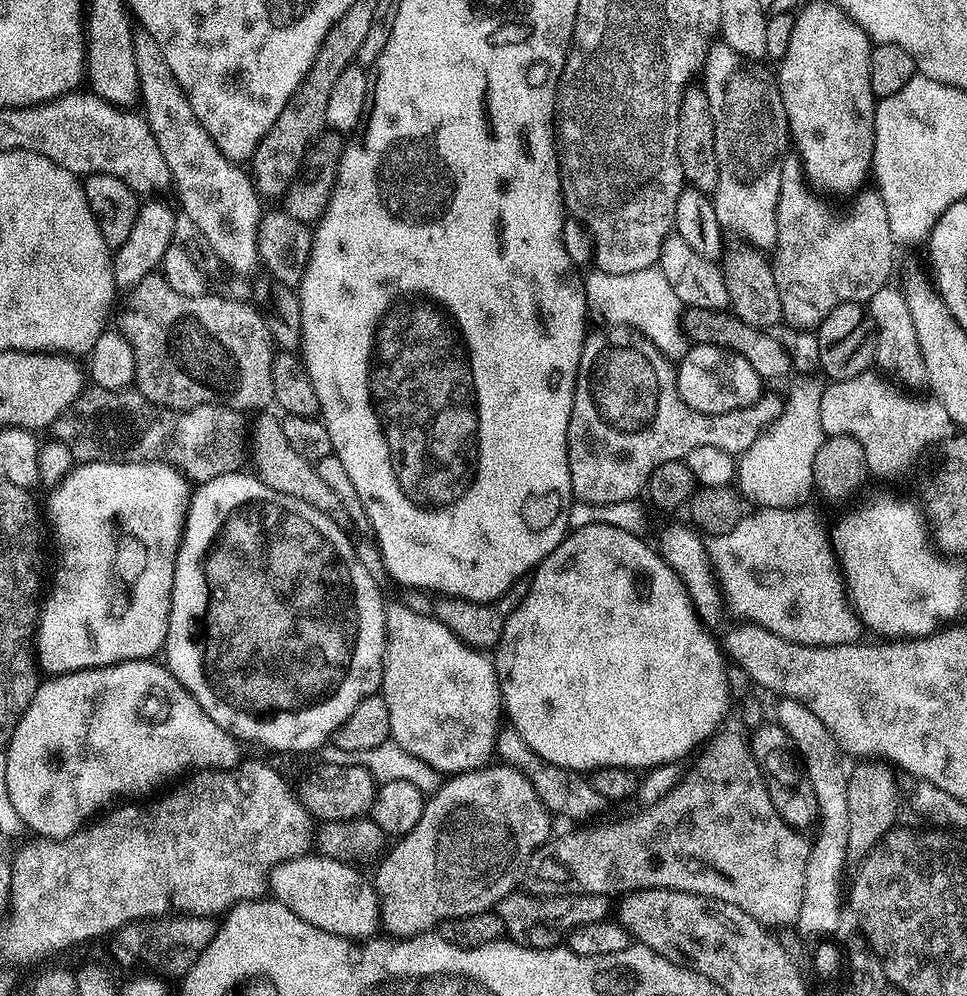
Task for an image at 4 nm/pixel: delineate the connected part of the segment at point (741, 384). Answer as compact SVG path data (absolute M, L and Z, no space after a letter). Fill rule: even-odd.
M692 344L685 356L679 357L675 365L676 370L676 389L690 406L690 410L698 410L702 414L726 414L730 410L745 408L755 404L756 399L762 395L762 381L758 374L754 374L754 366L746 362L746 358L737 356L734 352L729 352L726 348L720 348L716 344Z

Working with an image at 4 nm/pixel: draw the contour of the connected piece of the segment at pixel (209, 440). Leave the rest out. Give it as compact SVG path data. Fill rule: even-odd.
M95 386L85 387L78 399L76 399L57 420L52 423L50 432L53 437L62 442L66 442L67 448L70 449L73 461L81 464L89 464L95 460L101 460L107 464L149 464L150 462L158 462L159 464L168 464L172 468L179 470L189 481L196 484L205 484L208 480L218 478L222 474L234 474L241 471L250 460L250 424L246 419L245 413L237 412L235 408L227 408L225 404L203 404L202 406L194 406L193 408L163 408L154 402L150 402L142 395L141 392L132 388L119 388L118 390L106 390Z

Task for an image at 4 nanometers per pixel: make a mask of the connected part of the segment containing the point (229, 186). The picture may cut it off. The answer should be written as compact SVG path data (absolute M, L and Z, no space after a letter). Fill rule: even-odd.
M143 30L134 35L134 66L138 66L140 100L144 104L142 115L154 134L154 142L158 142L158 150L162 150L162 158L166 158L174 190L180 194L180 204L184 207L183 215L188 216L210 242L228 272L250 275L260 264L258 226L262 215L262 198L256 192L251 175L245 169L243 172L237 161L226 158L214 138L206 134L158 42Z

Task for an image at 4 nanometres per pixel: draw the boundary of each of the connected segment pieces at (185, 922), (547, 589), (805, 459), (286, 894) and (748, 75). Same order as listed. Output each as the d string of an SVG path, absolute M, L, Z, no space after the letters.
M172 914L167 918L153 918L150 920L135 920L132 924L127 924L116 929L112 940L112 952L116 955L116 960L120 964L141 964L144 968L149 968L149 973L160 978L176 976L183 978L194 966L194 962L200 957L204 947L214 938L218 927L215 919L206 916L185 916L183 914Z
M595 524L594 526L582 526L574 528L565 536L564 541L559 544L556 549L546 557L542 563L537 564L530 576L528 585L528 593L526 598L522 598L522 602L514 611L506 618L504 629L502 630L502 638L494 649L494 663L496 673L498 674L498 682L500 683L500 698L502 701L503 711L510 719L511 727L515 728L517 734L526 742L526 746L530 746L530 750L534 750L534 754L538 754L546 762L550 762L554 766L562 766L569 768L581 774L591 773L594 768L602 766L622 766L623 768L631 768L633 770L651 770L659 764L669 764L683 761L683 756L688 750L694 749L700 742L701 744L720 726L718 725L728 712L728 703L731 702L732 696L728 693L728 668L725 653L722 651L721 645L708 634L709 629L702 623L700 616L697 615L692 605L686 586L678 578L678 574L674 574L674 570L667 562L661 558L659 551L655 547L652 548L644 541L643 535L627 532L626 530L618 530L618 526L602 526Z
M797 375L794 378L795 381L788 390L789 397L785 399L783 414L771 428L765 429L748 451L741 453L737 461L737 489L749 503L754 502L755 507L772 509L799 507L814 490L814 457L826 438L821 424L821 394L824 386L823 383L820 384L818 378L813 375Z
M321 854L293 856L274 869L269 887L275 899L294 910L298 918L310 922L310 926L318 926L318 930L360 942L371 939L379 931L382 919L376 887L359 872L353 865L331 860Z
M723 42L713 43L708 52L702 73L702 87L706 98L710 98L710 114L714 114L714 150L718 154L718 186L711 193L714 214L718 214L720 227L729 237L737 236L738 239L745 240L745 245L756 250L775 249L782 162L790 148L788 119L782 106L782 94L771 75L767 76L760 66L737 55L730 45Z

